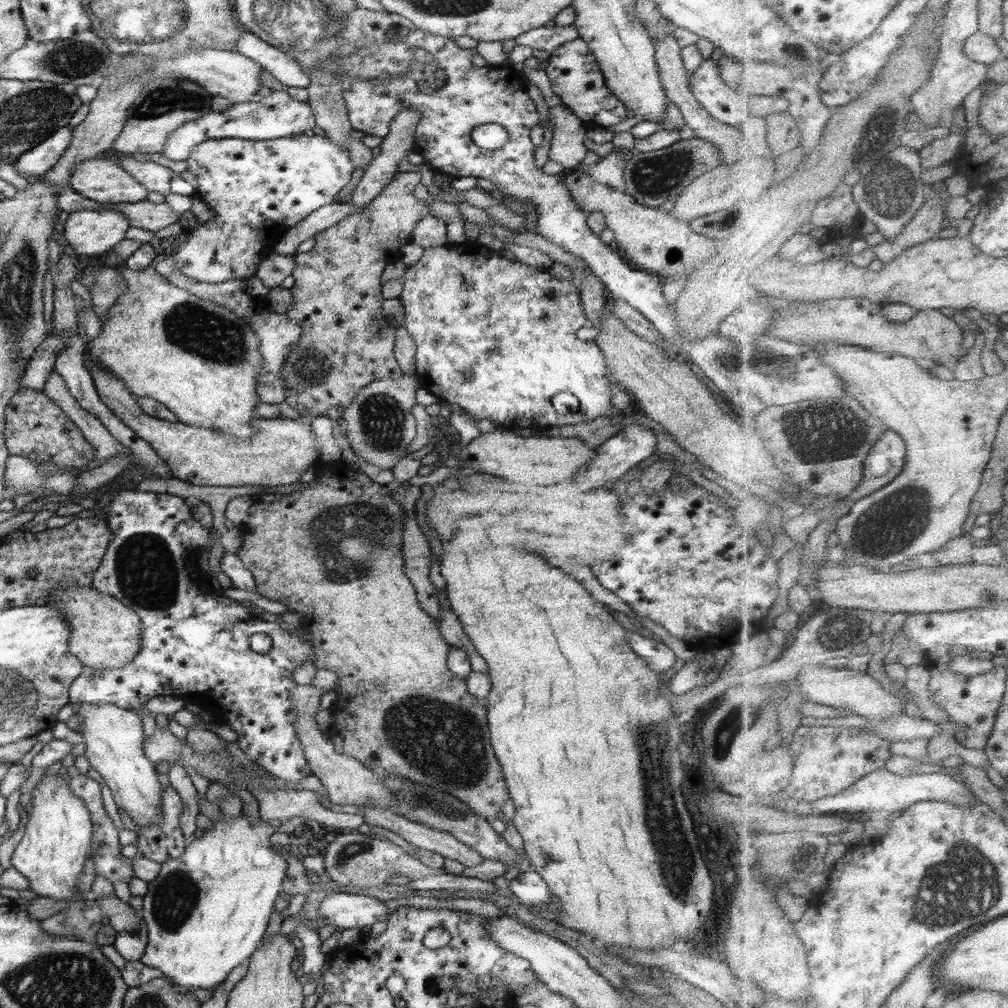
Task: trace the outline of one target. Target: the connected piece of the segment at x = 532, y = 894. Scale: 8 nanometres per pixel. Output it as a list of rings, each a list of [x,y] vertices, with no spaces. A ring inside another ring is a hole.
[[[534,870],[520,873],[515,879],[510,881],[509,888],[523,905],[536,907],[539,910],[543,904],[548,903],[551,896],[554,896],[550,886]]]

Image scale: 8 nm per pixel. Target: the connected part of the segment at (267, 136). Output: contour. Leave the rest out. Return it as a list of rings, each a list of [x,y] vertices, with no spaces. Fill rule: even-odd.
[[[272,91],[268,96],[256,93],[250,101],[230,103],[222,111],[211,110],[176,128],[164,144],[163,156],[172,161],[186,161],[192,148],[210,139],[242,138],[244,140],[272,140],[298,135],[316,126],[315,116],[307,102],[290,97],[286,91]]]

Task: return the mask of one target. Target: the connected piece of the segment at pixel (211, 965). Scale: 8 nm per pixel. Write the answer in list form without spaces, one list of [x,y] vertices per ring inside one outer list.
[[[244,812],[237,817],[222,814],[221,820],[213,822],[213,827],[210,830],[204,830],[204,836],[202,838],[194,839],[189,846],[184,850],[182,856],[174,858],[174,860],[168,860],[168,862],[162,862],[161,869],[158,876],[153,880],[148,882],[148,893],[142,897],[142,916],[146,921],[148,930],[148,942],[146,944],[145,952],[140,958],[146,966],[152,966],[152,968],[158,968],[172,984],[181,992],[188,993],[190,988],[214,988],[220,983],[224,983],[224,980],[228,978],[228,975],[236,966],[247,961],[254,950],[260,946],[260,940],[262,940],[268,922],[270,922],[270,916],[274,910],[274,902],[278,898],[280,892],[282,891],[281,886],[284,882],[284,876],[286,874],[286,868],[288,863],[284,855],[279,854],[274,850],[274,844],[270,840],[270,836],[276,832],[276,827],[268,824],[267,821],[263,819],[250,822],[247,820]]]

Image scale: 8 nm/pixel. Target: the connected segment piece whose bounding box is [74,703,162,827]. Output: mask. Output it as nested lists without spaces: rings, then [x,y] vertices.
[[[74,703],[74,706],[78,705],[78,716],[82,716],[82,727],[80,727],[80,734],[84,736],[84,744],[85,744],[85,755],[84,757],[88,759],[88,762],[90,763],[90,767],[92,769],[96,769],[104,778],[104,784],[108,786],[112,790],[113,798],[115,799],[116,806],[119,808],[123,808],[133,822],[135,822],[136,825],[139,827],[144,827],[144,825],[148,825],[148,823],[154,823],[154,825],[158,825],[160,823],[160,817],[162,817],[162,810],[160,810],[160,791],[162,791],[162,784],[160,784],[160,781],[158,780],[158,772],[156,771],[156,766],[154,763],[151,763],[151,761],[144,755],[144,732],[142,728],[142,720],[141,717],[135,713],[132,709],[126,710],[122,707],[113,705],[113,704],[99,704],[99,705],[90,705],[90,704],[80,704],[80,703]]]

